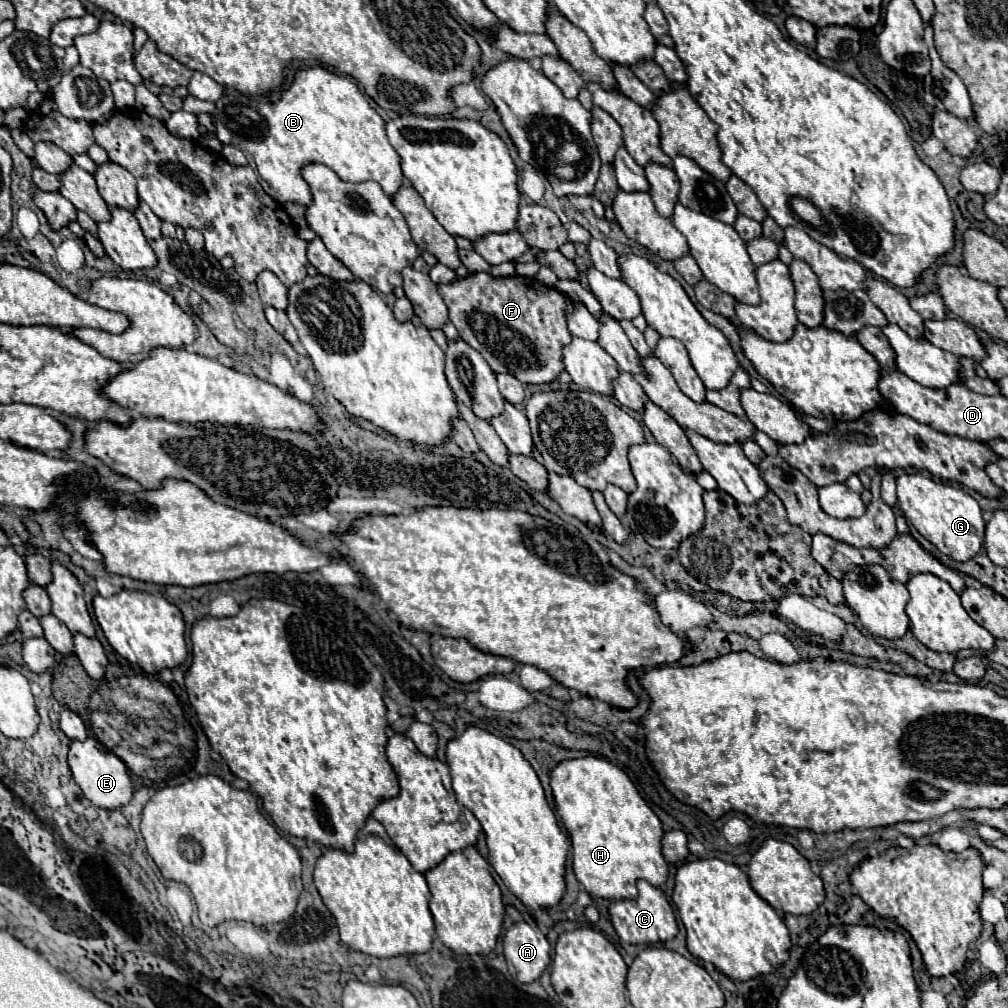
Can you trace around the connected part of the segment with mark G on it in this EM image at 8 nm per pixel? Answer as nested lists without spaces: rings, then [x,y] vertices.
[[[902,473],[898,479],[898,505],[906,519],[918,529],[922,537],[934,543],[944,555],[956,561],[968,561],[984,545],[984,517],[978,501],[964,489],[936,483],[920,473]]]

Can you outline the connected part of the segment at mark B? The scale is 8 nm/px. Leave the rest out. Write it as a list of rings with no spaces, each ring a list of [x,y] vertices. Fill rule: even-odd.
[[[320,65],[296,71],[292,85],[282,91],[276,103],[258,103],[256,99],[250,99],[244,93],[228,91],[216,101],[212,119],[216,123],[216,137],[224,145],[230,143],[244,151],[248,165],[258,175],[258,183],[262,185],[266,195],[278,203],[286,203],[286,201],[294,201],[300,205],[310,203],[310,189],[306,187],[306,181],[300,177],[300,167],[306,163],[324,163],[330,169],[334,169],[334,173],[342,181],[350,181],[350,183],[374,179],[390,197],[402,185],[400,157],[388,143],[384,131],[384,119],[370,107],[368,99],[356,87],[356,83]]]

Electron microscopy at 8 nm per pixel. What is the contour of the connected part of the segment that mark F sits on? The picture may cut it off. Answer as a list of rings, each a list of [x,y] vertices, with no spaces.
[[[472,273],[472,275],[464,277],[464,279],[456,279],[456,281],[452,281],[452,283],[438,285],[438,293],[442,295],[442,299],[444,299],[444,303],[446,303],[446,307],[448,307],[448,317],[450,317],[450,321],[456,325],[460,337],[462,337],[470,347],[474,347],[478,353],[482,353],[482,357],[488,361],[488,365],[492,367],[494,373],[510,373],[510,375],[514,375],[516,379],[520,379],[522,383],[550,383],[550,381],[558,379],[558,373],[564,369],[564,363],[562,363],[562,347],[564,347],[566,343],[570,343],[570,337],[572,337],[570,331],[568,331],[568,327],[566,327],[564,315],[566,315],[566,307],[570,307],[570,303],[574,303],[574,301],[570,301],[568,297],[564,297],[562,293],[558,293],[556,289],[546,287],[544,283],[540,283],[540,281],[534,279],[534,277],[520,277],[520,275],[514,275],[514,277],[492,277],[492,275],[488,275],[488,273]]]

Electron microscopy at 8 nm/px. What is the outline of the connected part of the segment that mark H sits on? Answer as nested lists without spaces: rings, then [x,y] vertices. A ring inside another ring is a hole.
[[[594,755],[564,759],[552,769],[550,787],[572,841],[574,875],[592,897],[634,899],[638,879],[654,887],[668,879],[668,863],[660,851],[662,823],[620,767]]]

